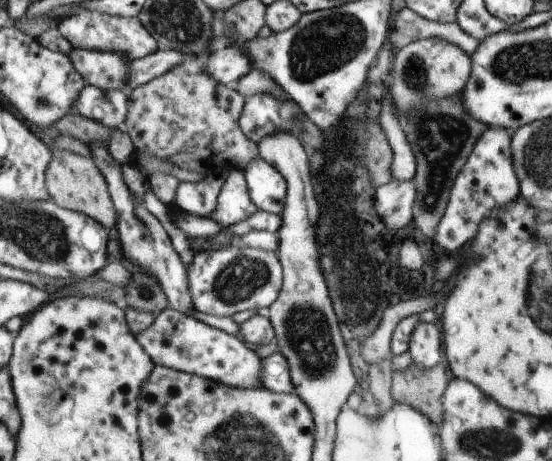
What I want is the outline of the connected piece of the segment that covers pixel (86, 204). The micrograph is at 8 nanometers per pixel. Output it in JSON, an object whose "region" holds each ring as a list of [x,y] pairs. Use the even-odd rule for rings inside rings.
{"region":[[[54,149],[55,157],[52,165],[49,167],[48,189],[52,194],[52,199],[69,210],[85,213],[101,222],[103,226],[115,228],[117,226],[117,208],[115,208],[115,199],[111,196],[112,190],[109,190],[109,182],[95,158],[81,156],[71,150]]]}

